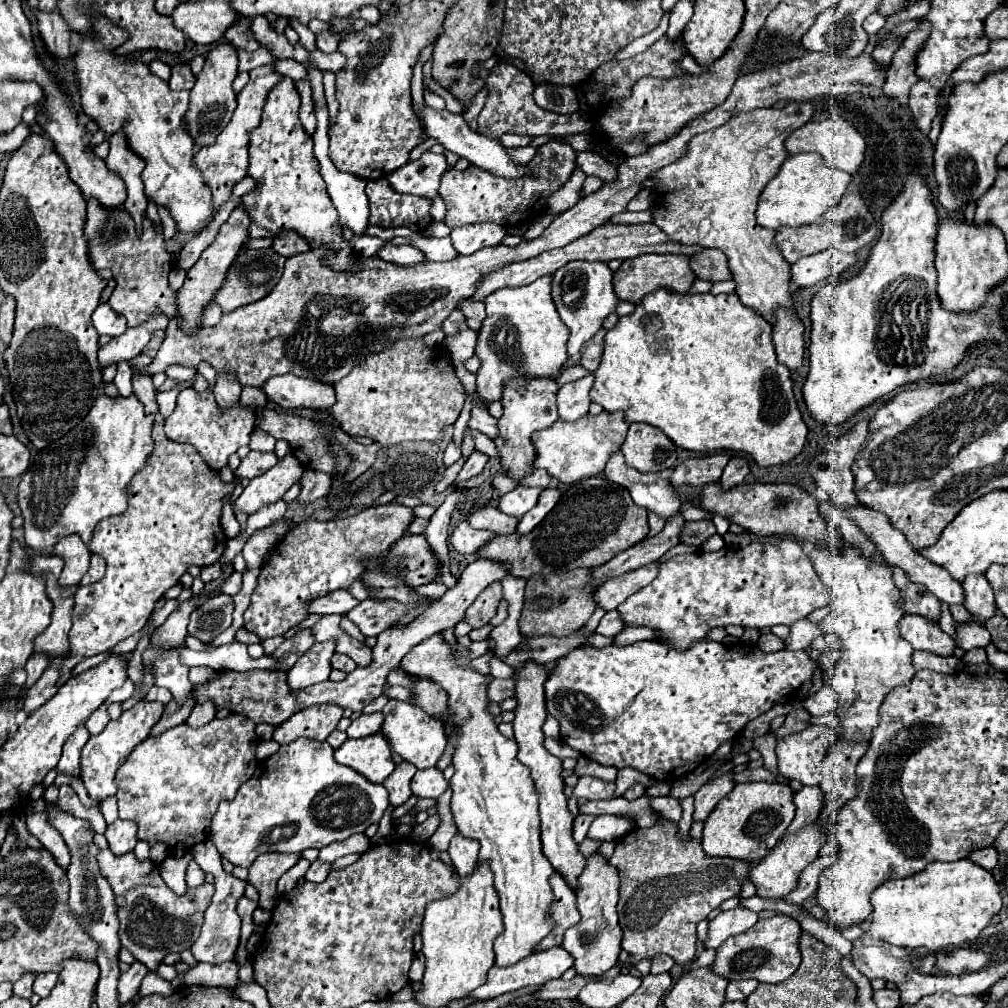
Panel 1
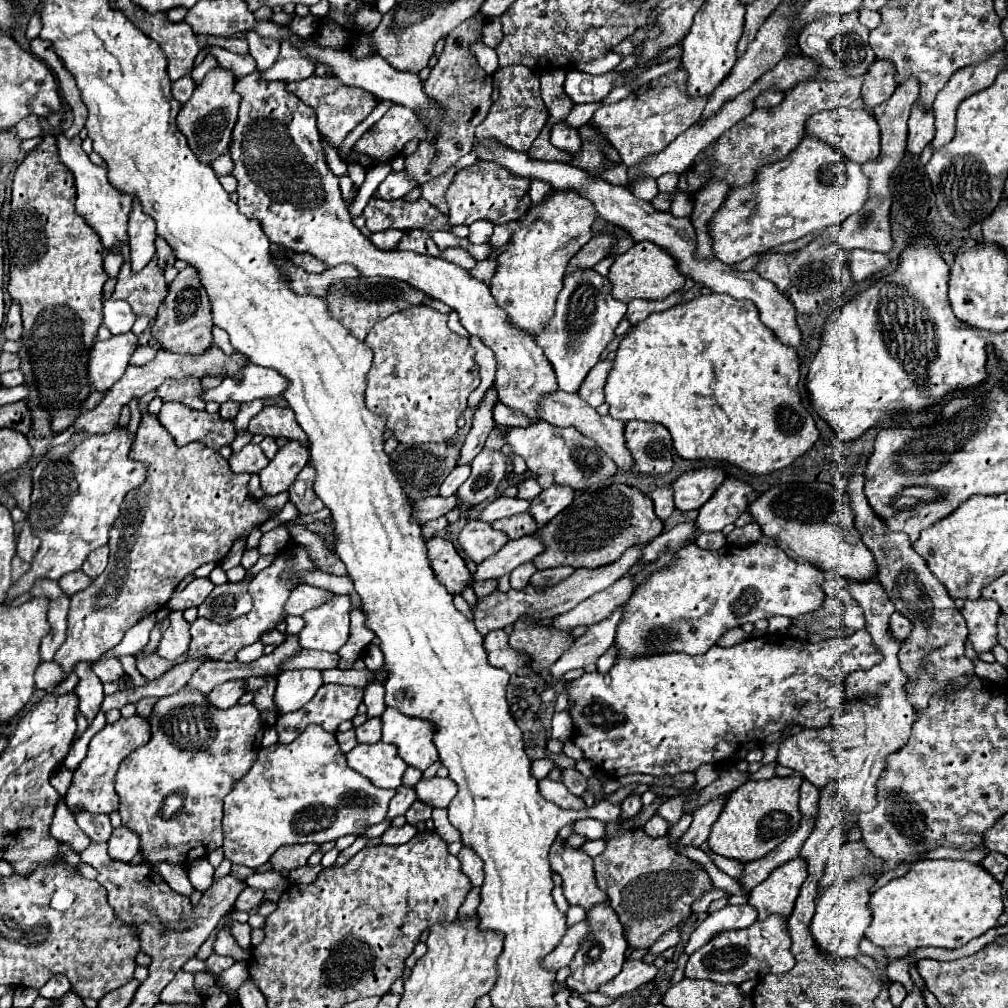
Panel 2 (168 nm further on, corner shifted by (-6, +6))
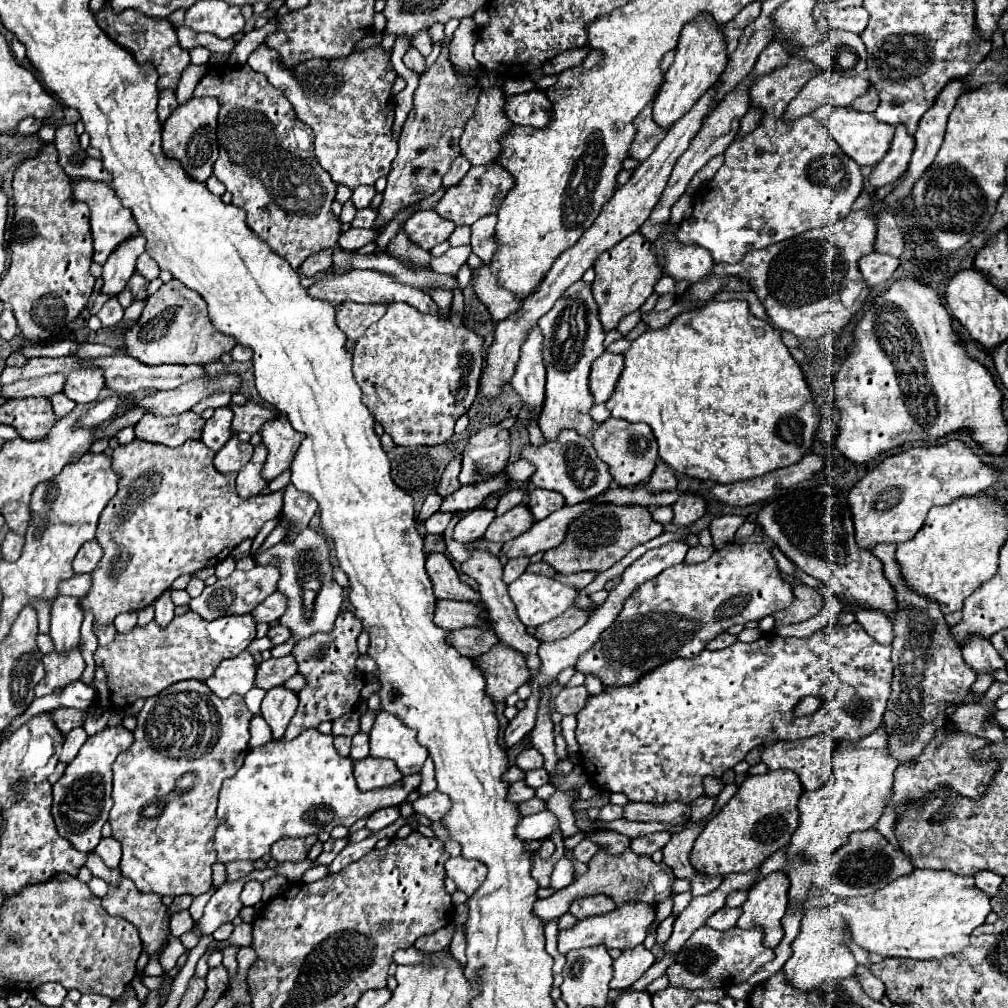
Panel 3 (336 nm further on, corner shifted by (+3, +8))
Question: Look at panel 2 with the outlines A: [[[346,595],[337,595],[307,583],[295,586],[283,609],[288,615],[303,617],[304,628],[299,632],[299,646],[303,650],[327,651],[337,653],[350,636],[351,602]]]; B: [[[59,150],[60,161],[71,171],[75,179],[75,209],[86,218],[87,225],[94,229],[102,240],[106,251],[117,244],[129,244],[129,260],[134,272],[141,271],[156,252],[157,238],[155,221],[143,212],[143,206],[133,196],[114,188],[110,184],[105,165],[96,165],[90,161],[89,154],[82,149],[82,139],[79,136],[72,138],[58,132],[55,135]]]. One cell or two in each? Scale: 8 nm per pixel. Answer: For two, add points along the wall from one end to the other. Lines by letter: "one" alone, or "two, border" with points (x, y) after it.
A: two, border (334, 595), (321, 604), (307, 610), (301, 616)
B: two, border (134, 199), (130, 204), (127, 222), (128, 242)

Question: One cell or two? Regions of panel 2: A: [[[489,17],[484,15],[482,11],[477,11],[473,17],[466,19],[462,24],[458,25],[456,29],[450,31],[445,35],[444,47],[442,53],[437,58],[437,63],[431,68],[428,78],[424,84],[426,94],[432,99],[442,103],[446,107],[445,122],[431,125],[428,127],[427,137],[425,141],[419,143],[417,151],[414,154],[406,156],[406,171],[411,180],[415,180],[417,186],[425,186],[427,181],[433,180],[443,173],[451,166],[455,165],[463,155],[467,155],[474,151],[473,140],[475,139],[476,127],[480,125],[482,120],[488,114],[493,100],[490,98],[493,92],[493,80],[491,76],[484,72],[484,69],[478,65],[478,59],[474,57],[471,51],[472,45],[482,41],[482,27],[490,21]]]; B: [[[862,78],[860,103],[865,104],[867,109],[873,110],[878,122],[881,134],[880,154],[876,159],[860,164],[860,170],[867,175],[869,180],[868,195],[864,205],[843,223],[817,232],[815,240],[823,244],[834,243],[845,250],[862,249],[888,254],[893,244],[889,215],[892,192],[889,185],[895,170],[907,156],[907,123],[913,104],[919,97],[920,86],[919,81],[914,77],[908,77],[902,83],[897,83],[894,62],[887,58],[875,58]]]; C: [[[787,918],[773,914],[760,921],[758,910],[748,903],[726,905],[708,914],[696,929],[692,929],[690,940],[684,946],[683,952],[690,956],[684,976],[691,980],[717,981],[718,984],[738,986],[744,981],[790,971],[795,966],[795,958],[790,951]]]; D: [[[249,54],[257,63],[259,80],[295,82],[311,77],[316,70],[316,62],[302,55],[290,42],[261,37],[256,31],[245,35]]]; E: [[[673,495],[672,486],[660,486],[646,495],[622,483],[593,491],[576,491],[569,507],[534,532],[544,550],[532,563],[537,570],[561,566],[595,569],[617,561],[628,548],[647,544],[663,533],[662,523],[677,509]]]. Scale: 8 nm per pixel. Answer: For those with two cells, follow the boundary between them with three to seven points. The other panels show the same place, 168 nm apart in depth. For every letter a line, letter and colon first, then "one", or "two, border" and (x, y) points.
A: one
B: two, border (899, 84), (889, 97), (871, 108)
C: two, border (759, 920), (744, 928), (718, 932), (706, 944), (697, 948), (689, 955)
D: two, border (281, 42), (275, 61), (269, 67), (258, 71)
E: two, border (649, 495), (653, 504), (653, 511), (662, 522)

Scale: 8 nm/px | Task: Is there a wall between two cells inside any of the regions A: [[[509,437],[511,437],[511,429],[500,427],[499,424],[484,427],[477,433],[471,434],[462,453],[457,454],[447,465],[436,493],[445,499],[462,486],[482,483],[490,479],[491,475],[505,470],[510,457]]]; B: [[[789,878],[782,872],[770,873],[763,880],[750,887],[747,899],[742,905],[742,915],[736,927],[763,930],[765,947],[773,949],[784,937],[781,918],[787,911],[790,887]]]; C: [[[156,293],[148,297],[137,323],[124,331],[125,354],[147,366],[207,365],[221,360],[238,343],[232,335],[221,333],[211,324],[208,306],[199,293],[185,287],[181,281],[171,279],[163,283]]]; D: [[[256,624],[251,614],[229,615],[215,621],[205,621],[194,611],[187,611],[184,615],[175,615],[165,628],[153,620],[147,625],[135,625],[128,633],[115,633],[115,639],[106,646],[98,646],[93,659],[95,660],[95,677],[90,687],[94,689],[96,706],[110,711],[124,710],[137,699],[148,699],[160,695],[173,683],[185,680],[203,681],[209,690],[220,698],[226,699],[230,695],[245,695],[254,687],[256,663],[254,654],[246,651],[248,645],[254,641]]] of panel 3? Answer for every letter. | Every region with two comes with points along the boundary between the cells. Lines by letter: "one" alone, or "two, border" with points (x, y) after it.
A: two, border (461, 453), (461, 465), (457, 477), (461, 486)
B: one
C: one
D: two, border (245, 650), (242, 650), (235, 656), (225, 658), (203, 681)

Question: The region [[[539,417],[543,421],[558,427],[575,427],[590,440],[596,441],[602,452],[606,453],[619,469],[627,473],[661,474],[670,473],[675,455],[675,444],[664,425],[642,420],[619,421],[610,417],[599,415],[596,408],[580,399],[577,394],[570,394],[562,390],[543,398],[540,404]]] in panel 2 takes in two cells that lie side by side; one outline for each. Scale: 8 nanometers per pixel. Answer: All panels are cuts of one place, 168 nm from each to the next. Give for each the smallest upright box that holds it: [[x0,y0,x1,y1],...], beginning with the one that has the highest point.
[[539,390,635,473],[625,420,675,474]]

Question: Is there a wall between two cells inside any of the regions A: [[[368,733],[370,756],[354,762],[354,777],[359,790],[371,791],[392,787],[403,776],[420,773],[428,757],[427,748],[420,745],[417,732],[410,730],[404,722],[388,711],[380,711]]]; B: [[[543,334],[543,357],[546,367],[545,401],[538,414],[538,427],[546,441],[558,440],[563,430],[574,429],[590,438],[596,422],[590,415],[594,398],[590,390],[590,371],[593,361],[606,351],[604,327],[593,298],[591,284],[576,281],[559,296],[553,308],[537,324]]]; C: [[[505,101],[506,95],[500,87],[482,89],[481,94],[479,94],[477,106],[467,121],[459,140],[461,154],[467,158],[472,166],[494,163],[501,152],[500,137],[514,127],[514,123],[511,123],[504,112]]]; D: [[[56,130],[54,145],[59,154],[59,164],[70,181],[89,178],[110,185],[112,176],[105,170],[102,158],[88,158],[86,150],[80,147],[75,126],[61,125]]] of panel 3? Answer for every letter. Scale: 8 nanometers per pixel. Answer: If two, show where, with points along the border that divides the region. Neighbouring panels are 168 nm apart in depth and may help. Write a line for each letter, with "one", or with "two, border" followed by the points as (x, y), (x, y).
A: two, border (369, 756), (389, 758), (403, 775)
B: one
C: one
D: one

